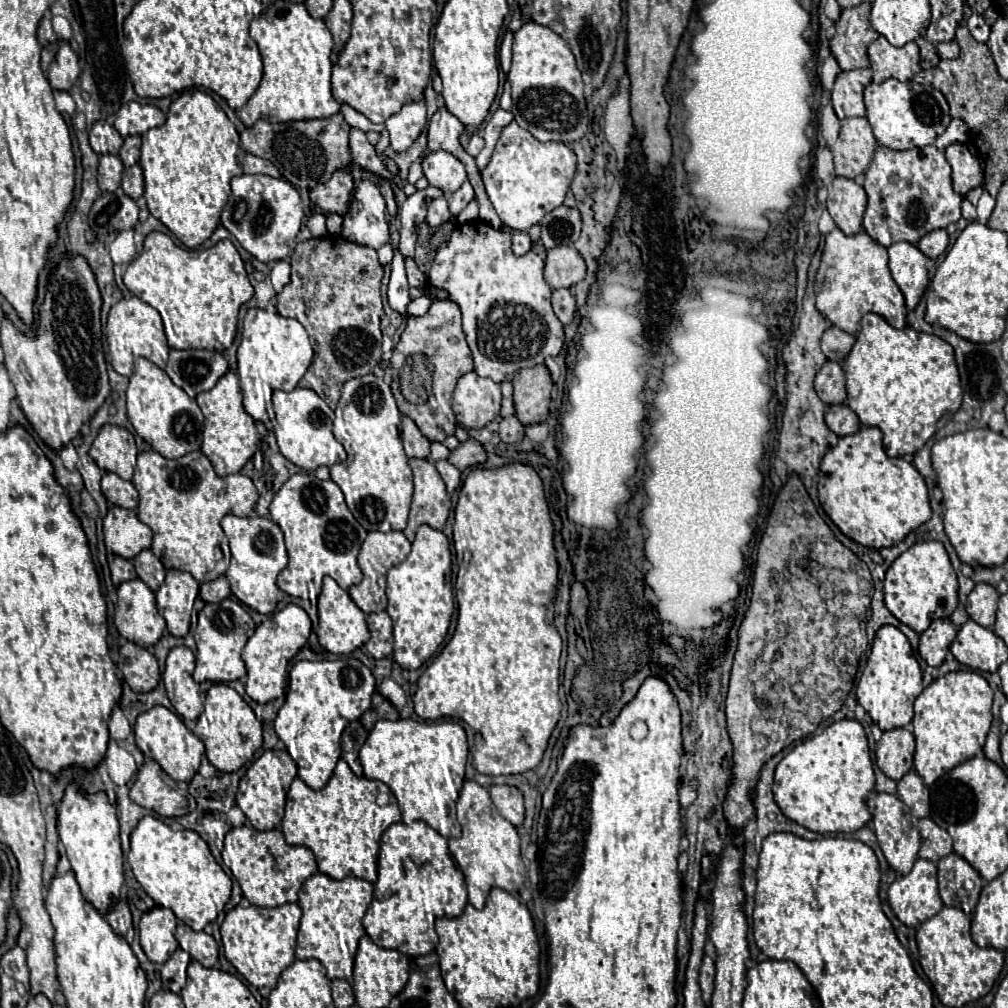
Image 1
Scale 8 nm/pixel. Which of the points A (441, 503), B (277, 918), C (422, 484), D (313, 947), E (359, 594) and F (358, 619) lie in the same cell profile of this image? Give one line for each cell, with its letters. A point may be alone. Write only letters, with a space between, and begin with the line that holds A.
A C
B
D
E
F

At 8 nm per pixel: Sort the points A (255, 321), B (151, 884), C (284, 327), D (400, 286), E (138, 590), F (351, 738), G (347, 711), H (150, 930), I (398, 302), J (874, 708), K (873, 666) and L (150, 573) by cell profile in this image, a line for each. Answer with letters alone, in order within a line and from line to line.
A C
B
D I
E
F
G
H
J K
L

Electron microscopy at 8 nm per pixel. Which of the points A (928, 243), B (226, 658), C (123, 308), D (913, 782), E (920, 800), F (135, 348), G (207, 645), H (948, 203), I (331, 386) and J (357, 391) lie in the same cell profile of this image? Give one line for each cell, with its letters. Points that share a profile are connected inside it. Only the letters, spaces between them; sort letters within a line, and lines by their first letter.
A
B G
C F
D E
H
I
J

